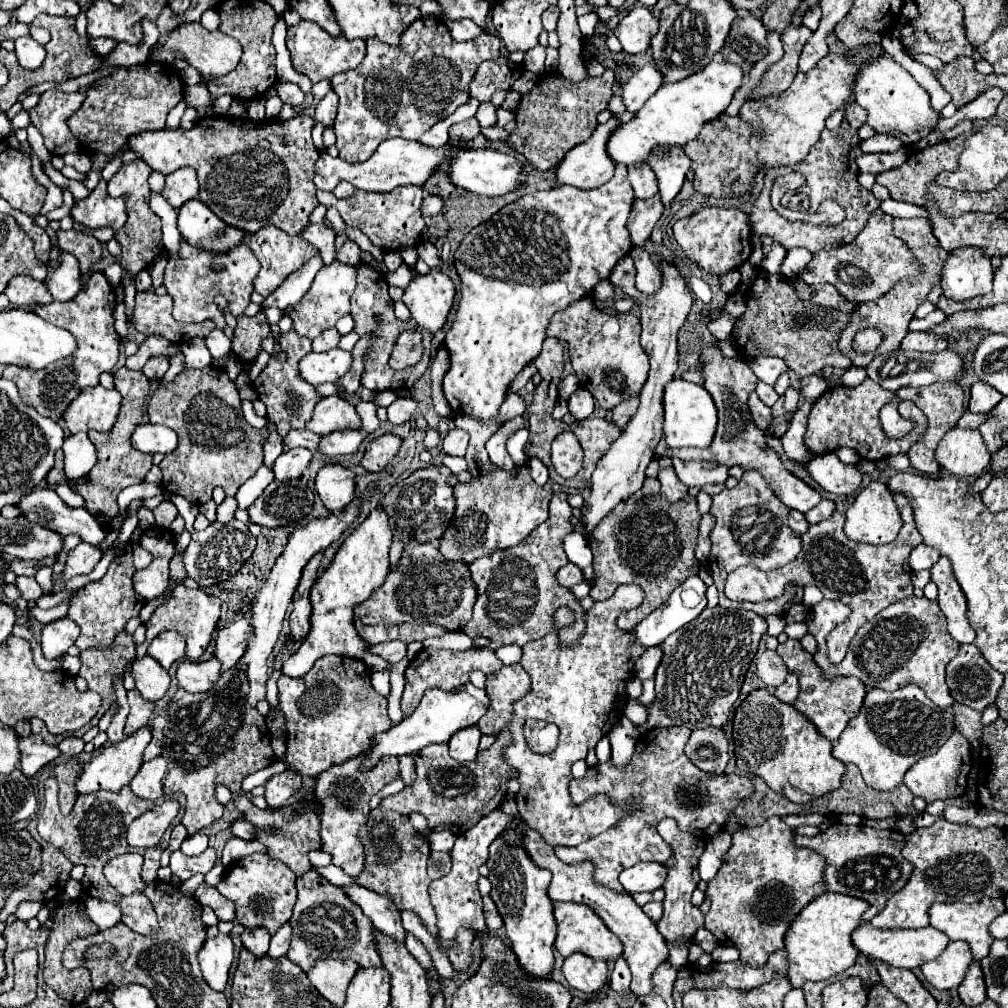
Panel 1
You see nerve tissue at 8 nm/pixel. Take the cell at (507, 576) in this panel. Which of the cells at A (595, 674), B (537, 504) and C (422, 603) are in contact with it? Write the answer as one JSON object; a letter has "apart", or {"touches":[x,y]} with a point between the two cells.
{"A":{"touches":[581,636]},"B":{"touches":[520,540]},"C":{"touches":[476,598]}}

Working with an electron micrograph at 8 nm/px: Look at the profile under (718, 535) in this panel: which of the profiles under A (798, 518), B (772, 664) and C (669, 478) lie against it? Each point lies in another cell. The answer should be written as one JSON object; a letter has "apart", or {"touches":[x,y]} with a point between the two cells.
{"A":{"touches":[789,525]},"B":"apart","C":"apart"}

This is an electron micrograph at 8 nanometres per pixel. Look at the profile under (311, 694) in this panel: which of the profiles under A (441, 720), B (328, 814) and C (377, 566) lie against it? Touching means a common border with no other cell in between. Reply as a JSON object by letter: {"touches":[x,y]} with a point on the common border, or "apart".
{"A":{"touches":[375,739]},"B":{"touches":[339,762]},"C":{"touches":[331,654]}}

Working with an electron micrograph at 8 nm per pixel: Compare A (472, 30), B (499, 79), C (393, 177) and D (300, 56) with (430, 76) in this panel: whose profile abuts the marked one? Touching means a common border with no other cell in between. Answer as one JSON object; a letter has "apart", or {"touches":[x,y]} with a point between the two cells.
{"A":{"touches":[458,40]},"B":{"touches":[473,77]},"C":{"touches":[376,148]},"D":{"touches":[357,65]}}

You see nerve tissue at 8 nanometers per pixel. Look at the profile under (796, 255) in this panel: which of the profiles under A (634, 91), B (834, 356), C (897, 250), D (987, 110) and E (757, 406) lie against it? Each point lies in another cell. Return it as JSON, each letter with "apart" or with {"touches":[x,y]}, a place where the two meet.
{"A":"apart","B":{"touches":[785,275]},"C":{"touches":[806,266]},"D":"apart","E":"apart"}

